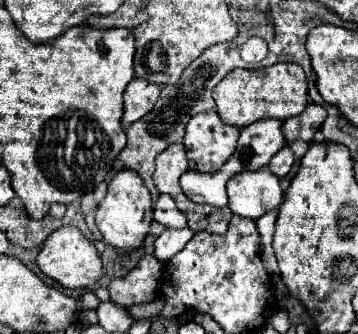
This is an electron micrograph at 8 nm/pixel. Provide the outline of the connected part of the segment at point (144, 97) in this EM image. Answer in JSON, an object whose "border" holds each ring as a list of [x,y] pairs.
{"border":[[[133,79],[125,89],[125,113],[123,113],[123,127],[129,129],[135,121],[139,121],[143,115],[147,115],[157,97],[159,97],[159,85],[149,83],[147,79]]]}

